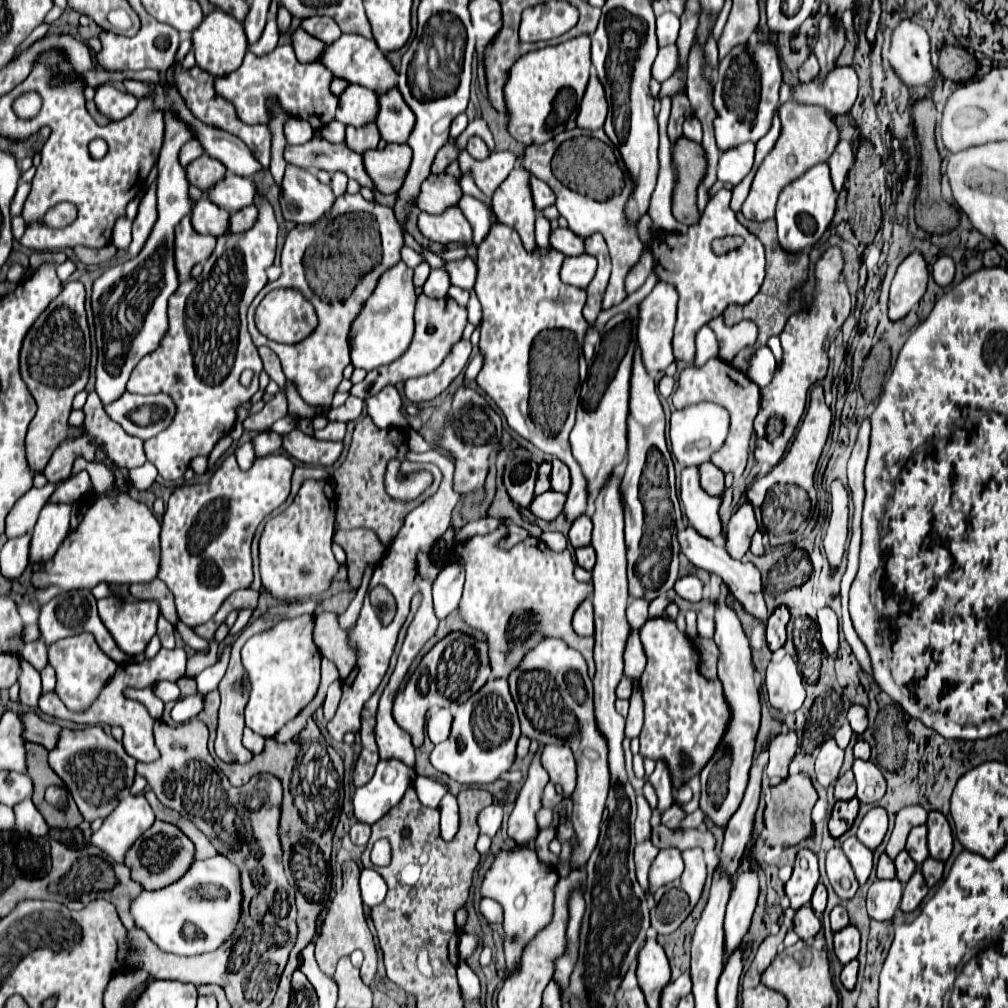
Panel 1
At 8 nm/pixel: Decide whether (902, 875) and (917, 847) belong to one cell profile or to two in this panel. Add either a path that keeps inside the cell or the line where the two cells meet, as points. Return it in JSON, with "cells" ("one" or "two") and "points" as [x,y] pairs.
{"cells":"two","points":[[906,849],[906,851],[909,853],[909,856],[911,856],[911,858],[917,863],[918,867]]}

